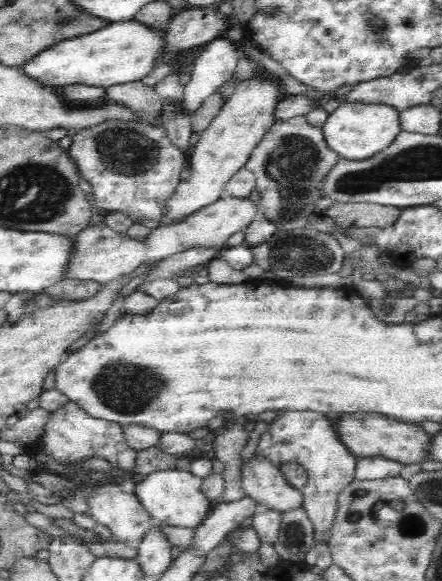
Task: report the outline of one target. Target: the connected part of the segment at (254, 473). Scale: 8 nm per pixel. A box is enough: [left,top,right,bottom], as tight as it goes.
[241,455,303,514]

